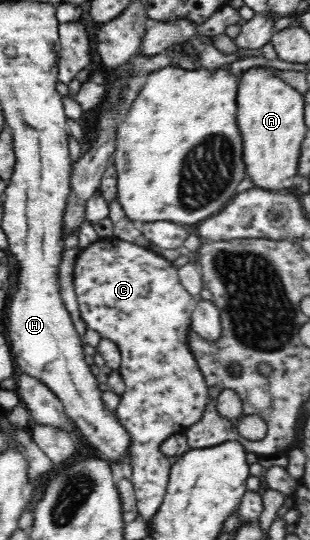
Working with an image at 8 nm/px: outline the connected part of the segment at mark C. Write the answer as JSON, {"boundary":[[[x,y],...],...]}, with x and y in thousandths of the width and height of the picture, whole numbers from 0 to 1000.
{"boundary":[[[365,437],[319,443],[261,465],[242,487],[239,528],[281,607],[313,613],[329,628],[355,628],[374,635],[390,652],[384,687],[406,719],[387,735],[387,750],[368,763],[429,811],[419,841],[419,861],[429,865],[423,893],[439,911],[448,952],[468,969],[484,970],[529,928],[552,872],[545,846],[523,839],[519,826],[555,806],[597,804],[606,791],[639,783],[658,772],[674,744],[658,698],[606,637],[619,580],[635,559],[587,528],[574,498],[552,485],[484,467],[477,459],[387,446]]]}

